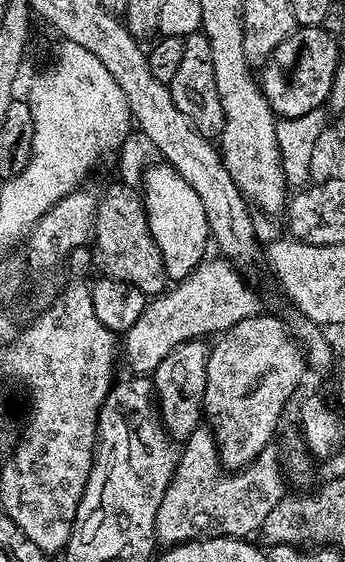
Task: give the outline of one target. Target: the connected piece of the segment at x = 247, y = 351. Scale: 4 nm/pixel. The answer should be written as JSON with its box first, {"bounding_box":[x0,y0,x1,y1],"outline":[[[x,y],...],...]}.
{"bounding_box":[203,312,306,471],"outline":[[[267,312],[255,314],[252,318],[243,318],[238,324],[234,324],[229,330],[224,331],[215,339],[216,347],[213,345],[208,351],[208,363],[206,364],[206,392],[204,393],[204,412],[203,421],[206,423],[212,435],[216,438],[216,450],[220,453],[220,464],[229,471],[240,470],[248,466],[263,450],[269,449],[272,433],[276,430],[276,425],[280,422],[280,417],[284,414],[284,409],[288,406],[288,401],[296,394],[296,389],[300,386],[300,381],[304,378],[306,371],[306,355],[300,348],[299,342],[295,337],[279,322],[276,318],[271,318]]]}

